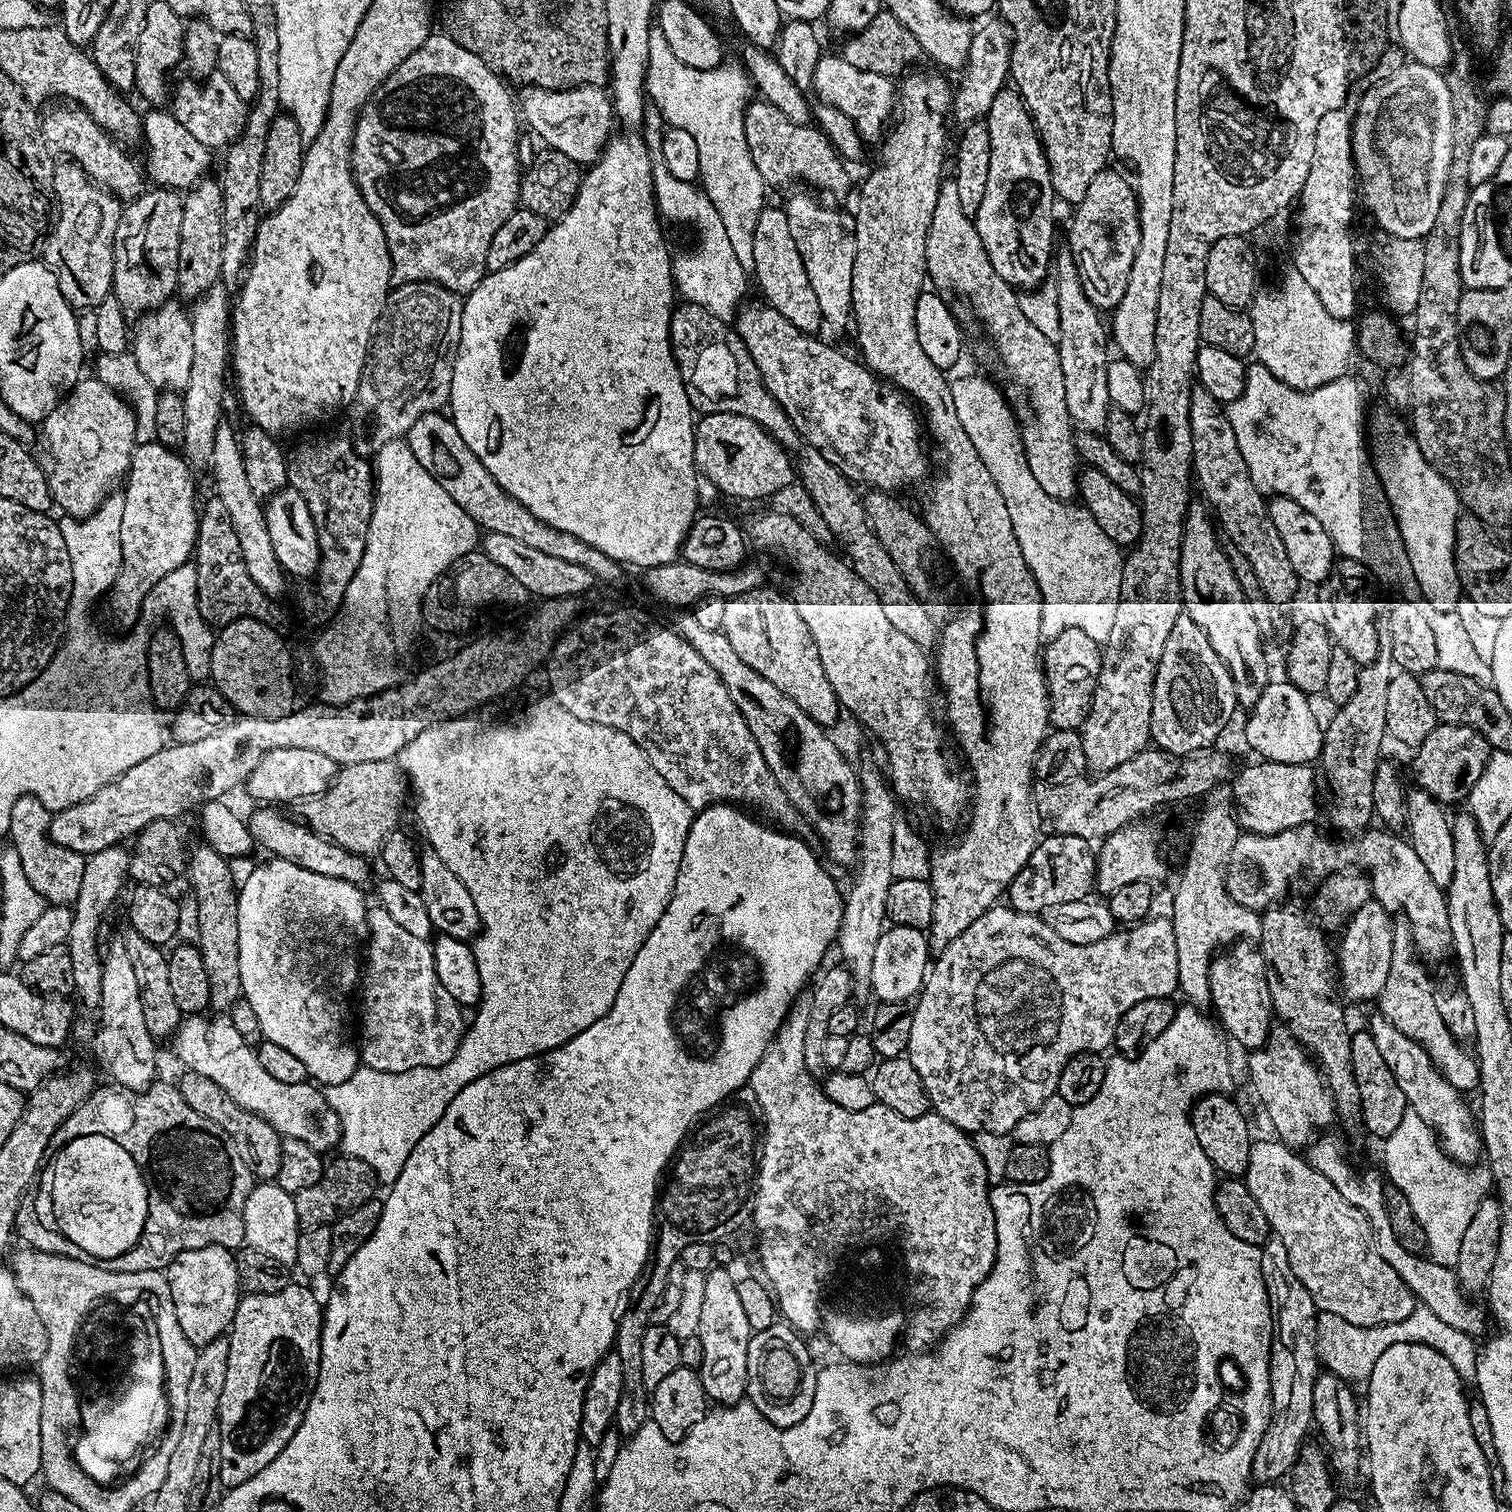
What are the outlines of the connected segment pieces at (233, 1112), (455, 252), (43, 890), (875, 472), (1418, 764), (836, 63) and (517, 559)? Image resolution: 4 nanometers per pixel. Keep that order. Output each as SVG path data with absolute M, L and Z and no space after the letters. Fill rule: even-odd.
M185 1071L183 1075L184 1077L178 1080L182 1098L186 1098L186 1102L190 1102L190 1106L194 1106L198 1114L202 1114L202 1118L210 1118L210 1122L214 1122L221 1133L224 1131L236 1143L234 1145L236 1155L242 1158L242 1162L252 1171L257 1181L273 1181L280 1165L282 1143L280 1133L274 1130L274 1126L270 1126L270 1122L252 1112L247 1112L244 1108L239 1108L226 1094L226 1090L218 1086L218 1082L210 1082L210 1078L197 1072Z
M433 34L426 38L426 42L422 46L418 46L418 50L414 50L414 54L410 54L410 58L406 58L406 62L402 62L402 66L398 66L398 70L394 70L394 74L390 74L390 78L369 100L361 116L356 119L356 133L352 143L352 173L366 206L370 206L374 218L378 218L378 222L382 226L382 234L386 234L386 242L390 250L390 262L392 263L393 285L417 284L423 280L428 280L432 284L440 284L443 288L449 288L454 293L467 294L479 286L481 280L484 279L488 272L486 254L490 250L490 242L494 242L494 234L498 234L498 226L502 226L502 222L506 222L506 218L510 218L510 214L514 214L520 204L522 165L519 143L522 139L522 133L520 133L522 120L518 115L517 101L514 96L508 93L507 87L509 88L509 85L497 73L493 72L489 64L482 62L482 58L478 58L478 54L470 54L470 50L462 47L453 36ZM398 166L400 166L400 170L392 172L392 178L384 178L384 172L388 168L398 168ZM398 178L402 180L400 182L402 188L404 188L404 184L410 184L410 180L412 180L412 184L416 180L416 190L420 188L426 194L426 196L422 196L426 200L426 210L424 210L426 214L420 214L426 224L404 226L402 222L398 222L398 218L390 210L384 208L384 198L386 198L384 192L390 192L388 198L404 196L404 190L394 188L396 186L394 180L398 180Z
M19 796L10 810L10 830L8 836L10 842L18 850L18 858L22 858L22 871L25 872L30 886L42 894L42 898L52 906L68 906L78 898L78 890L82 886L82 874L84 873L85 857L74 850L66 850L66 846L58 846L48 837L48 821L50 813L42 802L38 802L33 796Z
M767 302L759 303L752 304L749 308L747 306L741 307L735 313L734 327L740 336L740 340L746 346L746 350L750 350L750 358L754 358L754 362L764 379L764 384L772 392L772 397L776 399L778 406L782 406L782 410L786 410L790 422L796 427L804 443L814 446L814 450L818 450L818 454L822 454L822 458L826 458L826 462L833 464L843 476L847 476L849 480L855 482L857 485L863 486L863 484L870 484L866 486L871 486L875 491L900 494L903 488L908 488L911 484L918 483L928 472L928 460L924 457L924 444L920 441L922 424L918 419L917 409L914 407L911 399L905 396L899 388L881 380L875 372L871 372L859 359L856 359L857 361L851 360L846 353L839 352L838 349L831 348L830 345L816 340L820 338L817 338L815 335L798 330L798 326L786 322L786 318L782 318L782 314L778 314L778 310L774 310L771 304Z
M1441 724L1417 745L1414 758L1414 776L1429 797L1442 804L1463 801L1467 789L1476 784L1482 770L1488 765L1492 746L1480 731L1464 724Z
M840 54L821 55L815 70L813 91L821 101L842 110L854 122L860 136L868 142L883 133L884 123L885 126L889 123L898 102L896 84L892 78L855 68Z
M484 532L482 536L482 550L490 562L502 566L507 570L533 597L540 596L544 600L567 600L580 598L583 592L588 592L594 585L594 577L590 570L577 566L575 562L565 562L562 558L550 558L550 554L542 554L542 550L534 550L518 542L518 538L510 538L506 534Z

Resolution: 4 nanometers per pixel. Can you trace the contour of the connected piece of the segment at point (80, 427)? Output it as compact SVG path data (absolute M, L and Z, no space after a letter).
M95 378L77 380L72 391L67 393L56 405L56 409L42 421L44 440L48 443L48 452L52 455L52 469L47 469L48 489L53 505L61 508L65 517L83 518L93 516L102 507L107 496L121 487L127 477L132 461L132 452L136 449L135 414L128 401L108 385Z

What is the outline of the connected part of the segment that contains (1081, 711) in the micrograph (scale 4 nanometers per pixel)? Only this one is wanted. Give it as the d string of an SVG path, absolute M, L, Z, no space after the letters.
M1066 630L1043 645L1042 659L1044 681L1048 683L1048 718L1051 727L1083 729L1104 661L1101 641L1090 638L1090 634L1082 634L1082 630Z

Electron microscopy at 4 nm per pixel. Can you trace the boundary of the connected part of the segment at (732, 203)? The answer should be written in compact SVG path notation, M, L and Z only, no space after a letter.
M660 30L653 31L648 51L648 78L646 96L656 103L658 111L664 115L665 125L686 130L698 142L698 162L700 163L699 183L702 191L708 195L709 202L714 204L716 214L722 218L722 226L726 238L730 238L732 256L746 270L754 269L754 226L758 214L766 207L764 192L766 185L762 174L758 174L758 166L750 154L750 146L746 144L744 129L744 112L747 111L754 96L754 85L745 69L739 63L725 62L718 68L702 70L695 64L683 64L674 58L674 50L666 42Z

